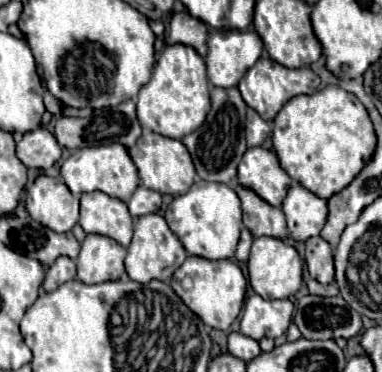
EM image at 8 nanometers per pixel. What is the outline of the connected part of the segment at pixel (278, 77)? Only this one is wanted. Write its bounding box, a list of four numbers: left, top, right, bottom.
[239,56,319,122]

